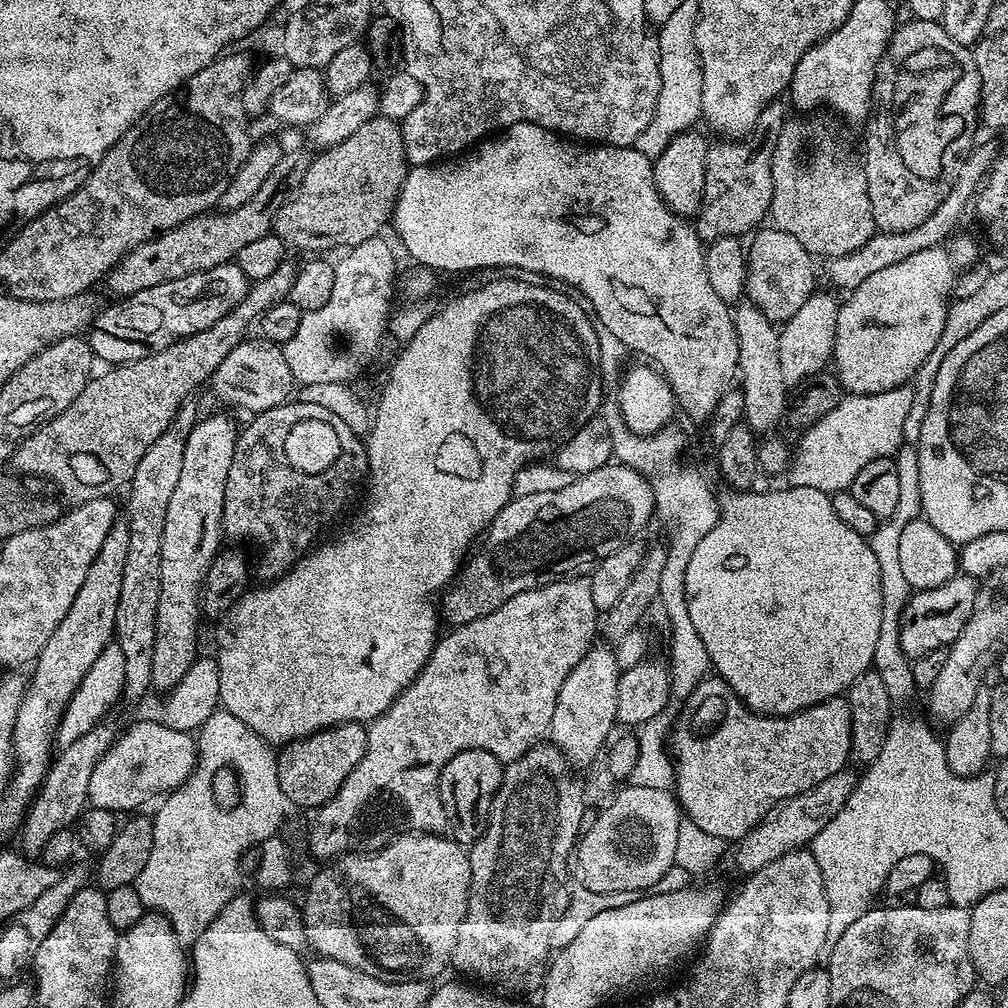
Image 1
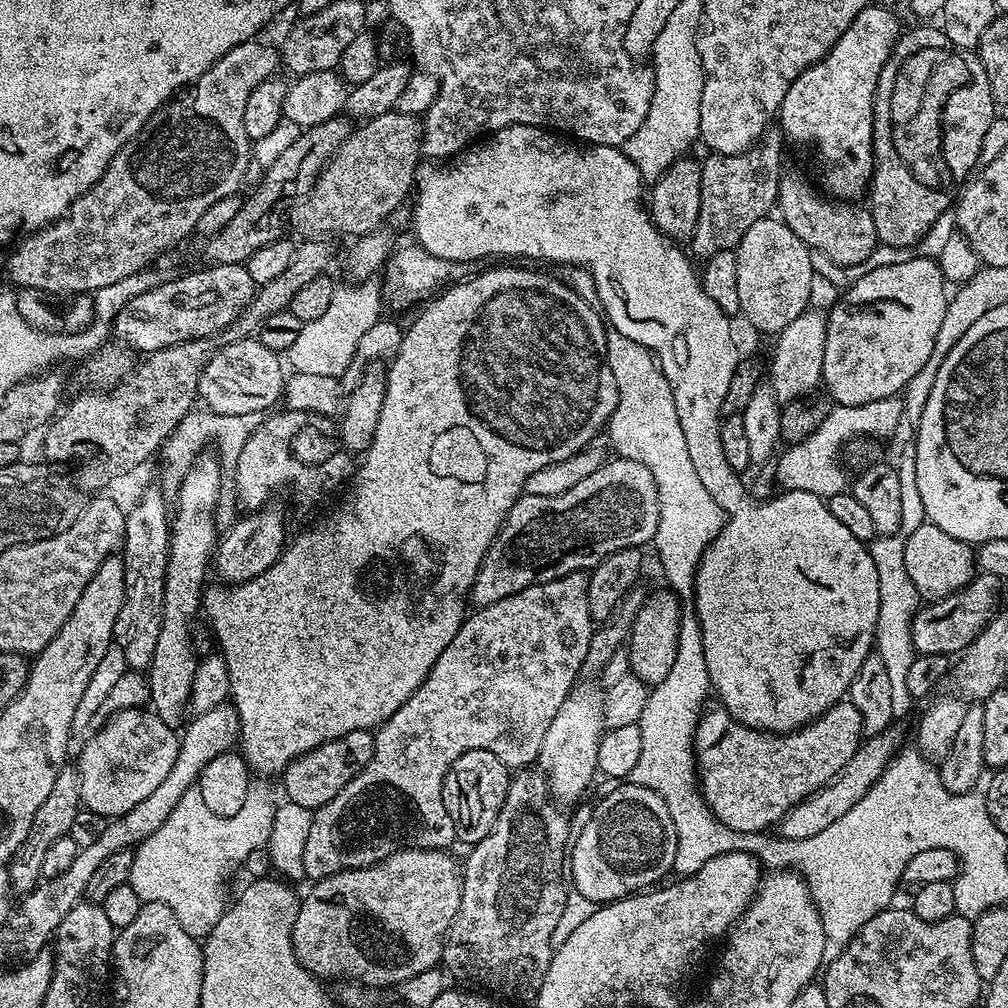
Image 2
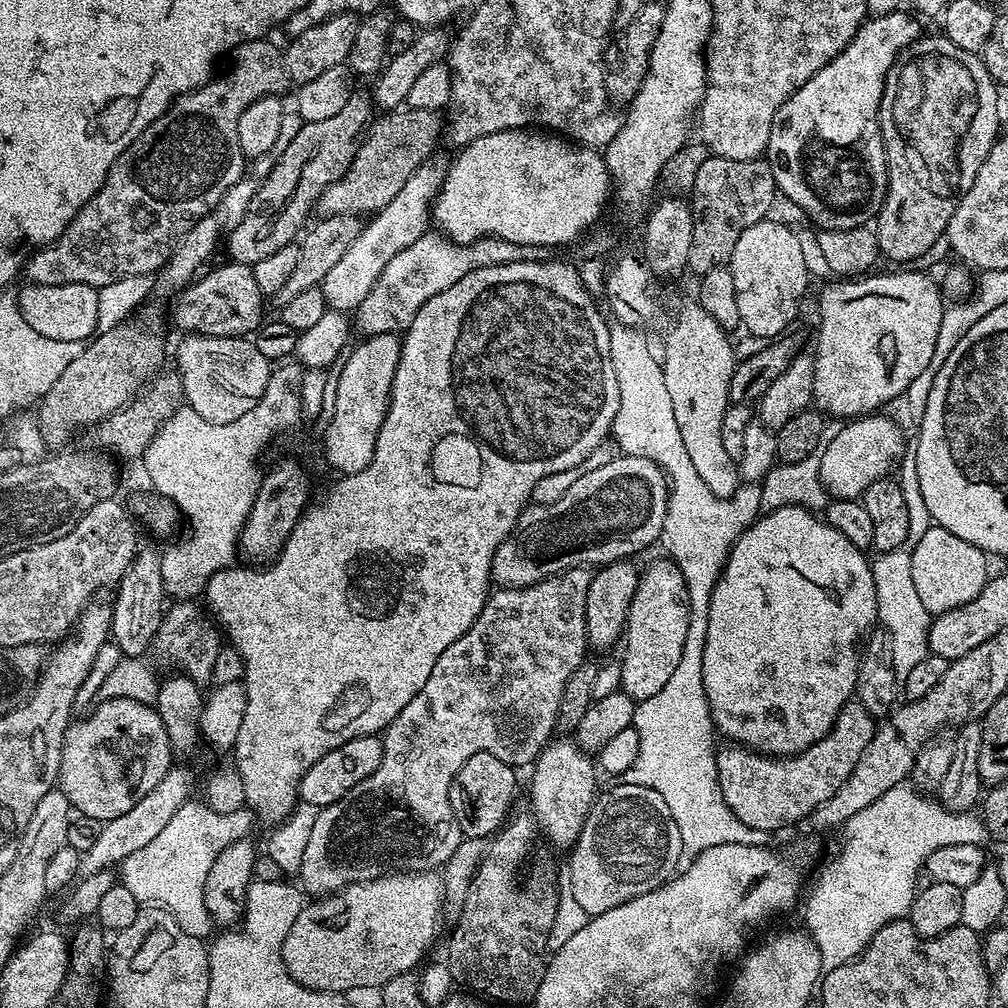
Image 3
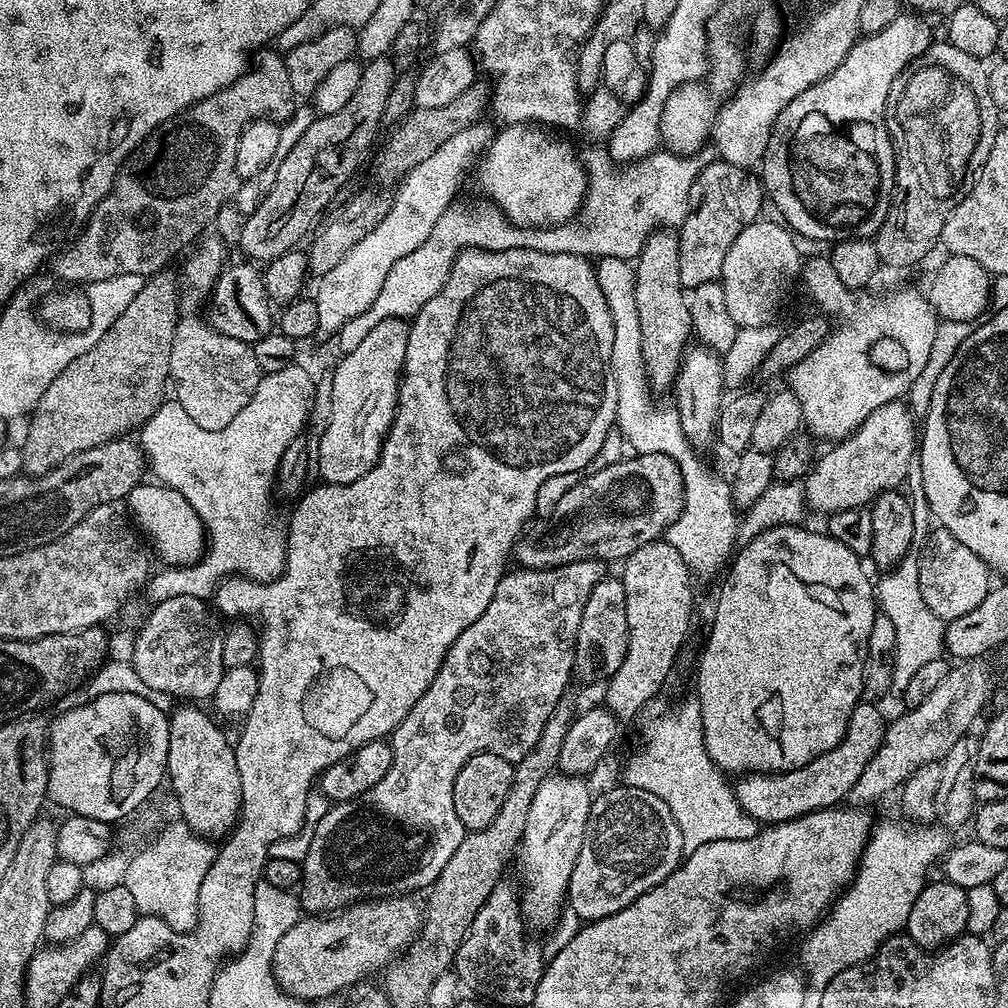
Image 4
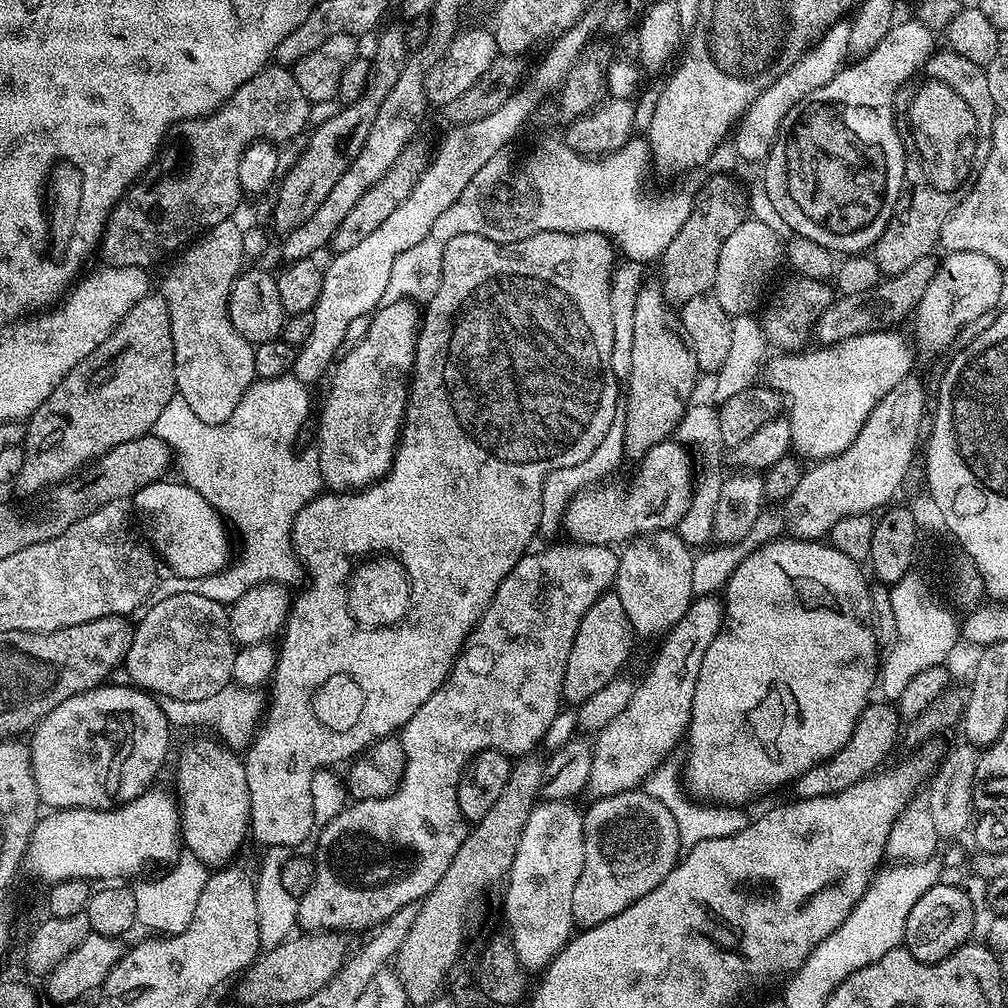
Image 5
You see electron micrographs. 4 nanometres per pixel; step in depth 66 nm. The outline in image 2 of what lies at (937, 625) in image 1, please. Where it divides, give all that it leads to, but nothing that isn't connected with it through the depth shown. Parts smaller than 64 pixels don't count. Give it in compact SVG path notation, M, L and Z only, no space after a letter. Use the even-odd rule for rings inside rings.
M980 572L973 576L970 583L962 590L958 590L941 600L925 603L923 606L917 608L916 617L912 620L912 641L917 653L922 656L926 654L942 654L949 658L963 653L972 639L985 628L989 620L993 619L994 613L998 608L996 599L1000 596L1000 587L1002 587L1002 581L999 576L995 576L989 572Z

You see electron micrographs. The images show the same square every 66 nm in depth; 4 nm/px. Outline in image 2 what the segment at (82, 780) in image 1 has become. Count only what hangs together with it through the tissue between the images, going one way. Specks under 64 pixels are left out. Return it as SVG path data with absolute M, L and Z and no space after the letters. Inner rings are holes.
M65 766L60 769L58 778L54 782L54 788L46 797L46 802L42 802L42 806L38 806L38 814L34 814L34 822L30 822L30 830L26 834L22 846L18 846L18 850L6 865L13 893L27 894L34 891L36 885L42 880L42 862L46 850L56 839L69 835L71 823L74 822L75 816L81 810L80 774L75 767Z

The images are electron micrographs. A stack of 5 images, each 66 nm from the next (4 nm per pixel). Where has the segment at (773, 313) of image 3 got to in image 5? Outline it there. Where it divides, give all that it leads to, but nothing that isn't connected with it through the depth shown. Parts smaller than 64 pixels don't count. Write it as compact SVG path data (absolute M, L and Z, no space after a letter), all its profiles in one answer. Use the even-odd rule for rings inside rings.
M753 218L744 219L738 230L734 230L734 234L730 234L726 242L722 242L722 254L718 254L714 285L718 306L722 306L722 310L726 310L726 314L733 318L755 313L755 308L761 307L760 295L763 294L764 287L771 282L780 260L782 264L782 241L779 236L763 222Z

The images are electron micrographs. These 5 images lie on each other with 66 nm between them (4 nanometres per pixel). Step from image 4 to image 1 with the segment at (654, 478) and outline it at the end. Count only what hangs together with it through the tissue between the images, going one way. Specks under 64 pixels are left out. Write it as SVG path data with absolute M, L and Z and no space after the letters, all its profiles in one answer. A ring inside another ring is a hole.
M609 462L598 470L577 475L569 484L562 486L562 490L554 490L550 494L522 494L509 500L488 525L479 543L471 549L454 583L443 593L443 619L447 623L449 620L452 626L474 622L498 610L498 606L514 598L514 594L567 580L569 576L577 575L583 564L599 564L614 554L614 550L641 535L639 532L654 520L655 507L648 477L619 462Z

